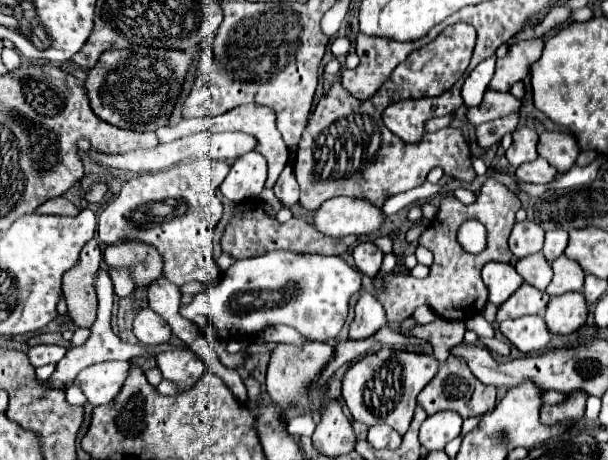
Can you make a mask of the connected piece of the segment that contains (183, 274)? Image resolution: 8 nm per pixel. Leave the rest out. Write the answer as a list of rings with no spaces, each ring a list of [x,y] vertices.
[[[194,159],[160,173],[132,177],[122,185],[118,197],[100,213],[98,239],[104,245],[120,241],[140,241],[152,245],[164,259],[162,277],[170,283],[180,287],[190,281],[200,281],[216,287],[222,279],[222,271],[212,255],[214,227],[222,217],[222,203],[216,191],[228,171],[230,165],[226,161]]]

